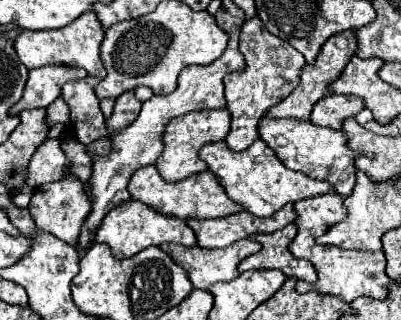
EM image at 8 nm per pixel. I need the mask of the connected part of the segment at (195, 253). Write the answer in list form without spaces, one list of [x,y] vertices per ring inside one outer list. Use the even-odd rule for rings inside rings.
[[[239,240],[227,248],[201,248],[201,246],[179,246],[163,244],[161,246],[179,266],[189,274],[189,280],[195,288],[207,290],[215,282],[229,282],[237,278],[237,266],[245,256],[261,250],[261,244],[255,240]]]

